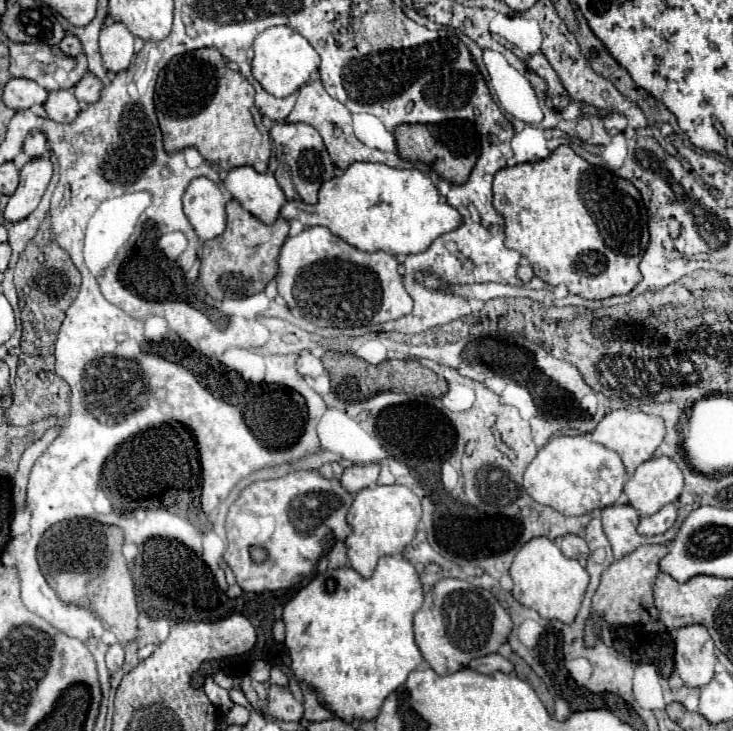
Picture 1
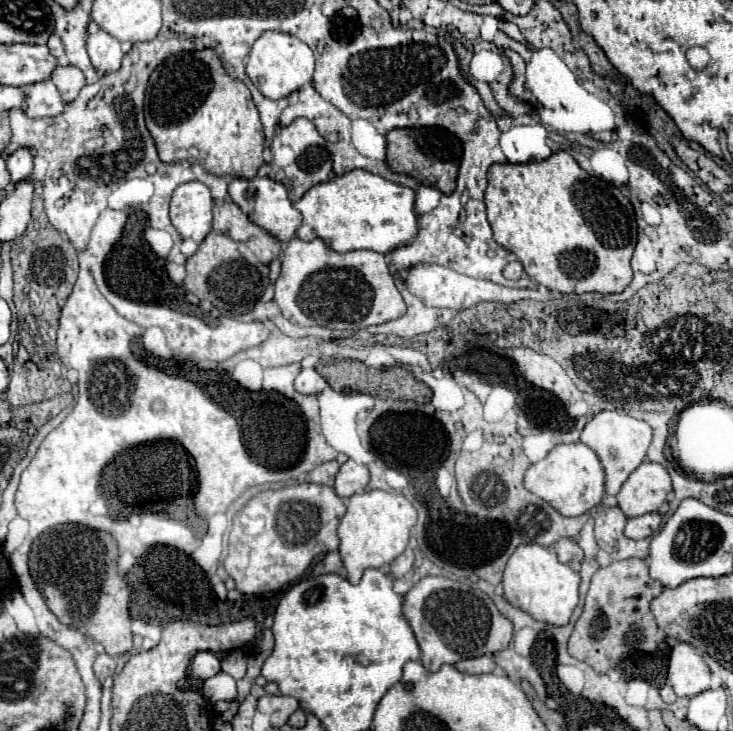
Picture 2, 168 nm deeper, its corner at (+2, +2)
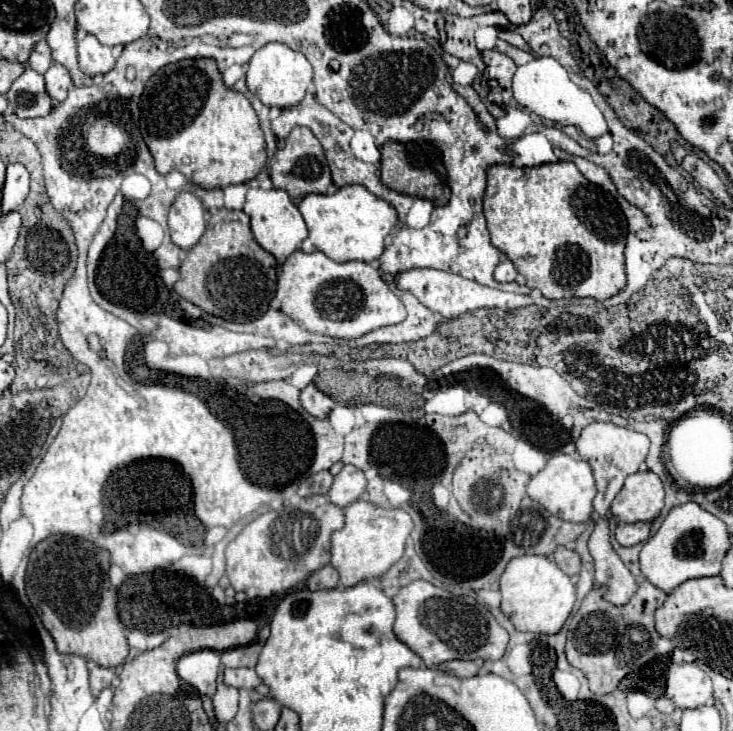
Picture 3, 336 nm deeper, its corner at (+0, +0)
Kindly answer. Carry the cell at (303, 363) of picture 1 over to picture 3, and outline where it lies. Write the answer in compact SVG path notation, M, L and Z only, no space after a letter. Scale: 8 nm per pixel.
M313 383L307 385L303 391L301 391L301 401L303 401L303 407L313 415L313 417L327 417L327 413L331 411L333 403L331 403L331 397L327 397L325 393L321 393Z

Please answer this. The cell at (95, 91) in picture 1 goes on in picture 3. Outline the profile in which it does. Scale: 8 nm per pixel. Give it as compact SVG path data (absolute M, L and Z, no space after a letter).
M55 63L51 65L51 69L45 73L45 85L47 85L47 93L57 99L57 101L65 101L67 93L69 93L69 87L73 85L71 77L69 77L69 71Z

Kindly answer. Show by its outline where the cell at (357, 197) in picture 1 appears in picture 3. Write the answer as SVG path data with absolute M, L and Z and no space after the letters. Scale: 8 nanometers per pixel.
M363 185L339 187L333 195L309 193L299 203L299 211L309 229L309 237L301 249L305 253L321 251L337 263L375 261L385 251L385 237L397 227L397 209L385 199L373 195Z

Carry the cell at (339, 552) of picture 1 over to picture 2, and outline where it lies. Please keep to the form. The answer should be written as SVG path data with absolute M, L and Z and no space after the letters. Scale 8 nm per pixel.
M301 483L279 491L265 491L253 497L233 519L225 569L235 581L235 589L245 595L279 591L301 577L319 553L327 553L315 575L343 575L343 563L335 551L339 545L337 525L345 515L343 499L327 485Z

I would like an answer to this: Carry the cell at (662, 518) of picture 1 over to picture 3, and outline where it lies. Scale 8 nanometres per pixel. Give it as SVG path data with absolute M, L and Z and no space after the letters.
M619 523L617 529L615 529L615 539L625 545L625 547L631 547L631 545L637 545L637 543L643 543L649 539L649 533L651 533L651 523Z

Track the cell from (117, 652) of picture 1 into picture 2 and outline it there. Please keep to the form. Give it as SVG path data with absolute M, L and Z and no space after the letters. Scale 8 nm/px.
M107 653L99 655L99 657L95 659L93 673L95 673L95 677L97 677L99 681L105 681L105 677L109 677L109 675L115 673L115 661L113 661Z

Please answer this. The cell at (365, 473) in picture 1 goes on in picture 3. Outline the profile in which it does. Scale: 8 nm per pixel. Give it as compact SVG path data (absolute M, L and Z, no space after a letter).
M345 465L329 489L329 499L337 507L347 507L349 503L357 501L367 487L367 479L361 469L353 465Z

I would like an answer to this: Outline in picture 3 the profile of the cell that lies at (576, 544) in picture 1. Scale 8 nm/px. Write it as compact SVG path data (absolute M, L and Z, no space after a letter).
M559 547L553 553L553 559L555 559L557 567L561 571L565 571L569 577L575 577L579 573L579 569L581 569L581 557L577 557L577 553L567 549L567 547Z

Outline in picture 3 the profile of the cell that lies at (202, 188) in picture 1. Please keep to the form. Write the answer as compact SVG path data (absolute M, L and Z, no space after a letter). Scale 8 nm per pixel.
M189 191L177 195L169 209L169 231L171 239L181 249L191 249L205 233L207 209L201 199Z

